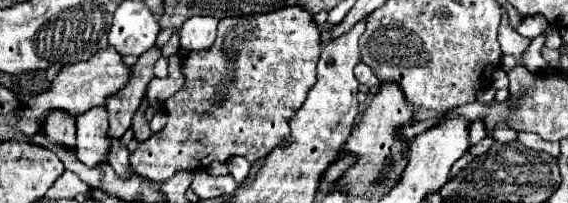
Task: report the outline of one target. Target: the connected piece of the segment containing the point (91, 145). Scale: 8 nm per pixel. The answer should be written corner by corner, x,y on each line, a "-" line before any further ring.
93,107
87,113
81,113
77,119
77,157
87,167
101,163
109,147
109,121
105,107

